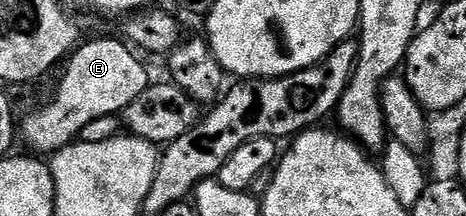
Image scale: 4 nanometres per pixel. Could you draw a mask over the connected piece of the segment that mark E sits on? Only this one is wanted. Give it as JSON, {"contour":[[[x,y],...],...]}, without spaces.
{"contour":[[[117,40],[81,43],[67,57],[60,85],[56,88],[56,97],[49,104],[34,109],[25,120],[23,117],[22,140],[33,148],[33,153],[51,154],[60,151],[67,144],[73,143],[80,131],[88,123],[94,122],[94,118],[123,113],[124,108],[130,106],[130,102],[134,102],[134,98],[138,98],[138,94],[148,88],[150,77],[139,60],[141,57],[127,43]]]}

